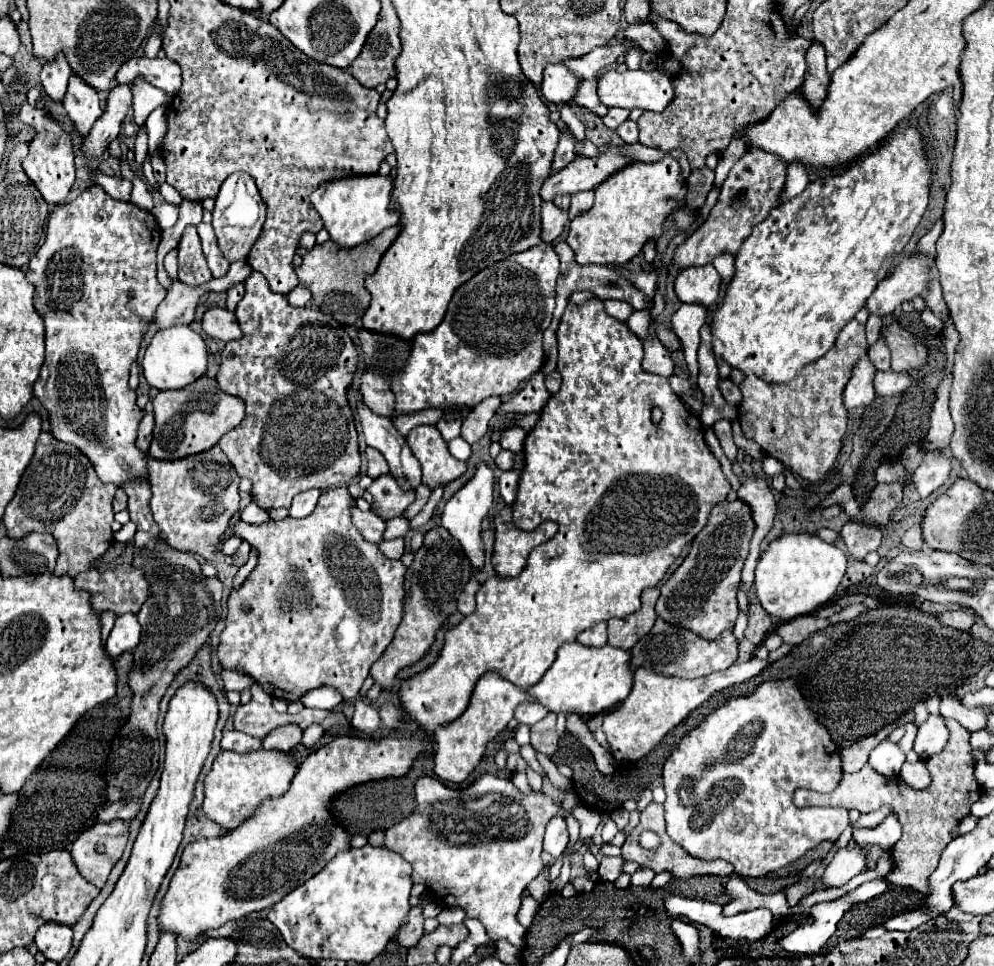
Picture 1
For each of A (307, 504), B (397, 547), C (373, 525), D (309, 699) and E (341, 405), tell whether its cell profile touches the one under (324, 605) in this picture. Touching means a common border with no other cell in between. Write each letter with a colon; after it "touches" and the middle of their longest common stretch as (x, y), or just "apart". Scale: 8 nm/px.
A: touches (310, 513)
B: touches (384, 554)
C: touches (358, 529)
D: touches (321, 686)
E: touches (334, 487)

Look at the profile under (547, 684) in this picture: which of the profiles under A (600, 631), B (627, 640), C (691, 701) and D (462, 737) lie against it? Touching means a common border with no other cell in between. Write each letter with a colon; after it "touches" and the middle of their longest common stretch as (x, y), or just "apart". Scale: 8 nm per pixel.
A: touches (590, 646)
B: touches (618, 646)
C: touches (626, 697)
D: touches (530, 694)

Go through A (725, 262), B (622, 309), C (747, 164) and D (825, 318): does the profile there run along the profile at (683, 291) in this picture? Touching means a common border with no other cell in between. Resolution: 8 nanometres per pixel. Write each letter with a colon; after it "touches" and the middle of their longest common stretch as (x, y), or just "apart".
A: touches (718, 273)
B: apart
C: touches (696, 265)
D: touches (720, 295)

